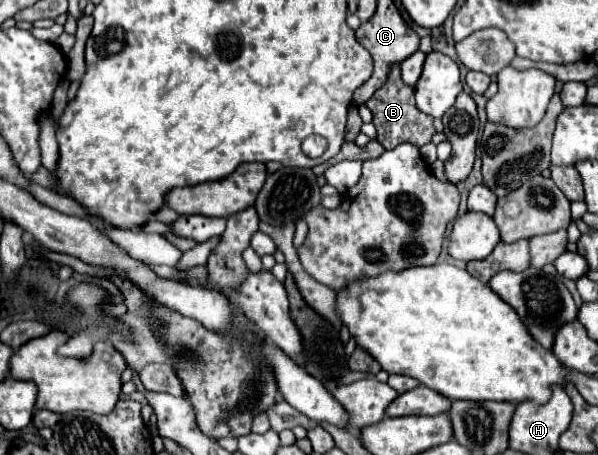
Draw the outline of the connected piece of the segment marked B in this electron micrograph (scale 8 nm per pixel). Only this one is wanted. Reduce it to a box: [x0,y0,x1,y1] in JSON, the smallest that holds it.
[365,64,435,150]

